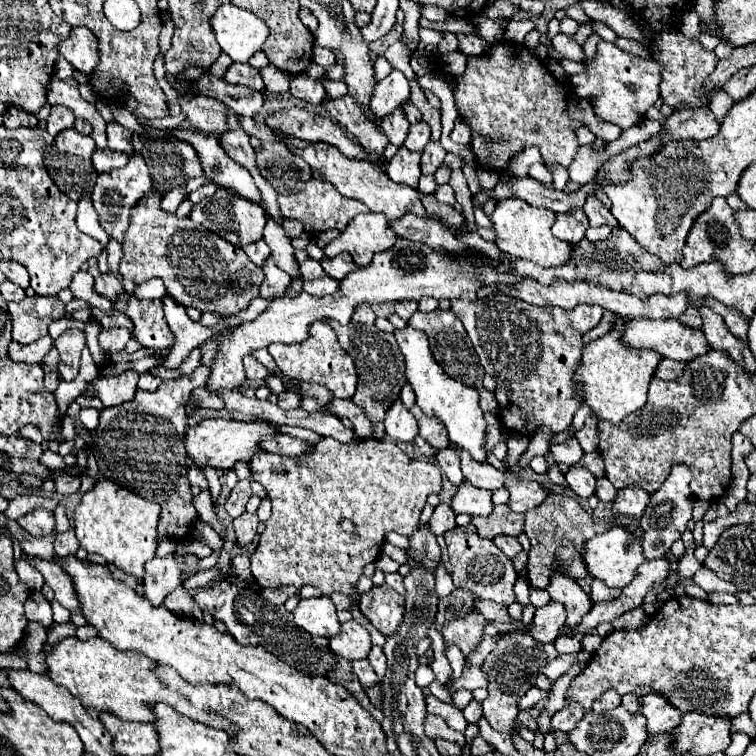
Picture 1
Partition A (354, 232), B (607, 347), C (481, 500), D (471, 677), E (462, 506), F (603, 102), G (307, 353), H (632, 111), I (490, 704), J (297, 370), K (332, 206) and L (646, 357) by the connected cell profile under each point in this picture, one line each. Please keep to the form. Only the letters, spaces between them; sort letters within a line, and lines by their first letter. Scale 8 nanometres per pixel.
A
B L
C E
D
F H
G J
I
K

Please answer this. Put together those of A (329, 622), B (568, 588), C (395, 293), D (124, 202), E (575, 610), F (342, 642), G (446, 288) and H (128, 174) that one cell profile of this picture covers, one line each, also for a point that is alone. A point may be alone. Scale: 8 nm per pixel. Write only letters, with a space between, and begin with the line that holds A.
A
B E
C G
D H
F

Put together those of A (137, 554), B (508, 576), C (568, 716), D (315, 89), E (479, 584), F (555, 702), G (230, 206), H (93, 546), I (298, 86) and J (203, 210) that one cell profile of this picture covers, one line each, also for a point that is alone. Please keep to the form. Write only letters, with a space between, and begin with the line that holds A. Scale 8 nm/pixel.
A H
B E
C
D I
F
G J

